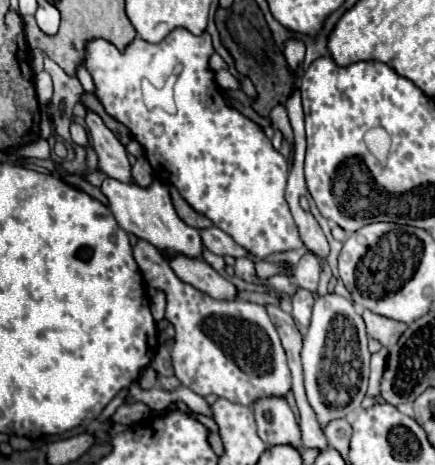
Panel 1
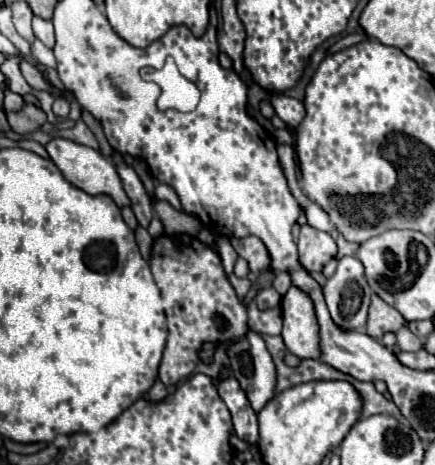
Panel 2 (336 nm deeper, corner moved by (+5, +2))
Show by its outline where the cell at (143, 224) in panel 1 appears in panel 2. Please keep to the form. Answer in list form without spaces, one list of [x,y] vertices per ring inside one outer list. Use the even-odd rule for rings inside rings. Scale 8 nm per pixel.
[[[53,138],[45,144],[45,150],[49,154],[49,158],[55,162],[55,166],[61,170],[61,174],[77,188],[85,190],[87,194],[107,194],[115,200],[115,204],[119,208],[127,206],[127,194],[121,186],[121,180],[119,180],[119,174],[115,170],[115,166],[111,164],[109,158],[105,158],[101,152],[89,148],[89,146],[83,146],[83,144],[77,144],[73,140],[67,140],[67,138]]]

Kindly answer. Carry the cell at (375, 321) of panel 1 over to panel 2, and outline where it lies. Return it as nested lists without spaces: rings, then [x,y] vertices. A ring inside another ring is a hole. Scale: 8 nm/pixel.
[[[373,294],[369,318],[367,318],[367,334],[373,338],[379,338],[385,332],[397,332],[401,326],[405,326],[405,320],[399,314],[399,310],[391,308],[377,294]]]

